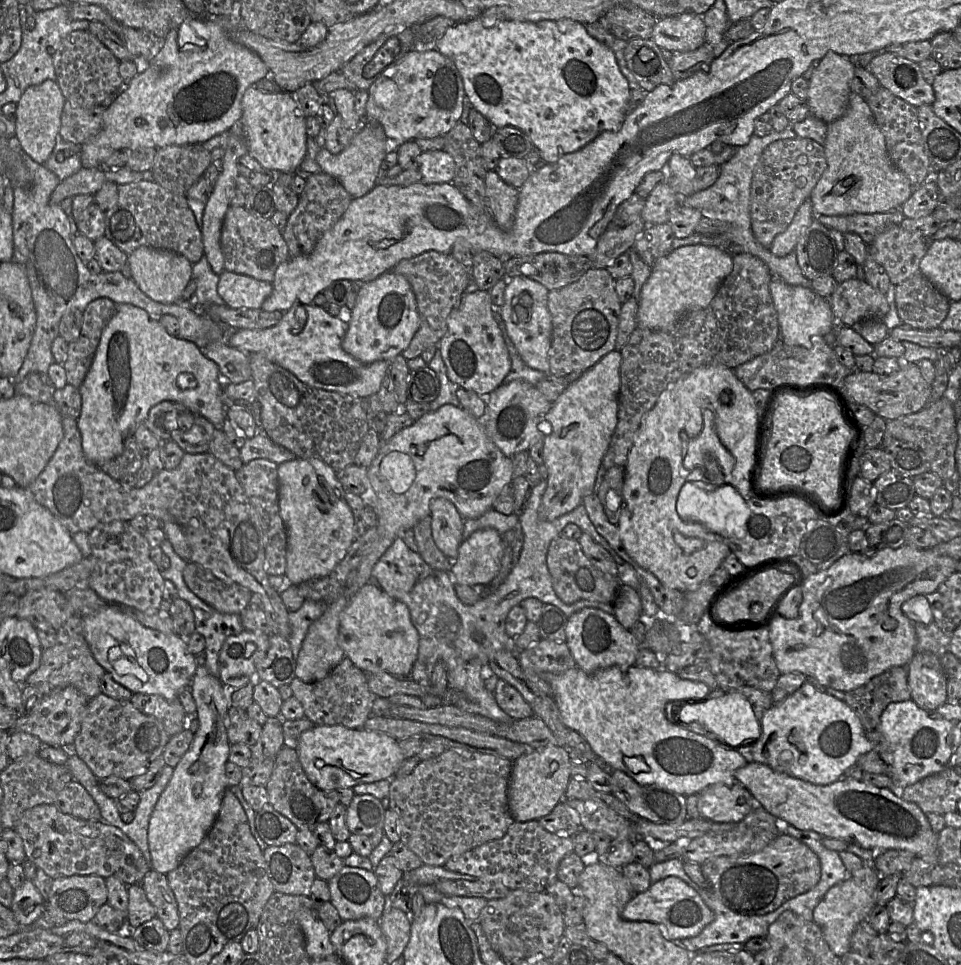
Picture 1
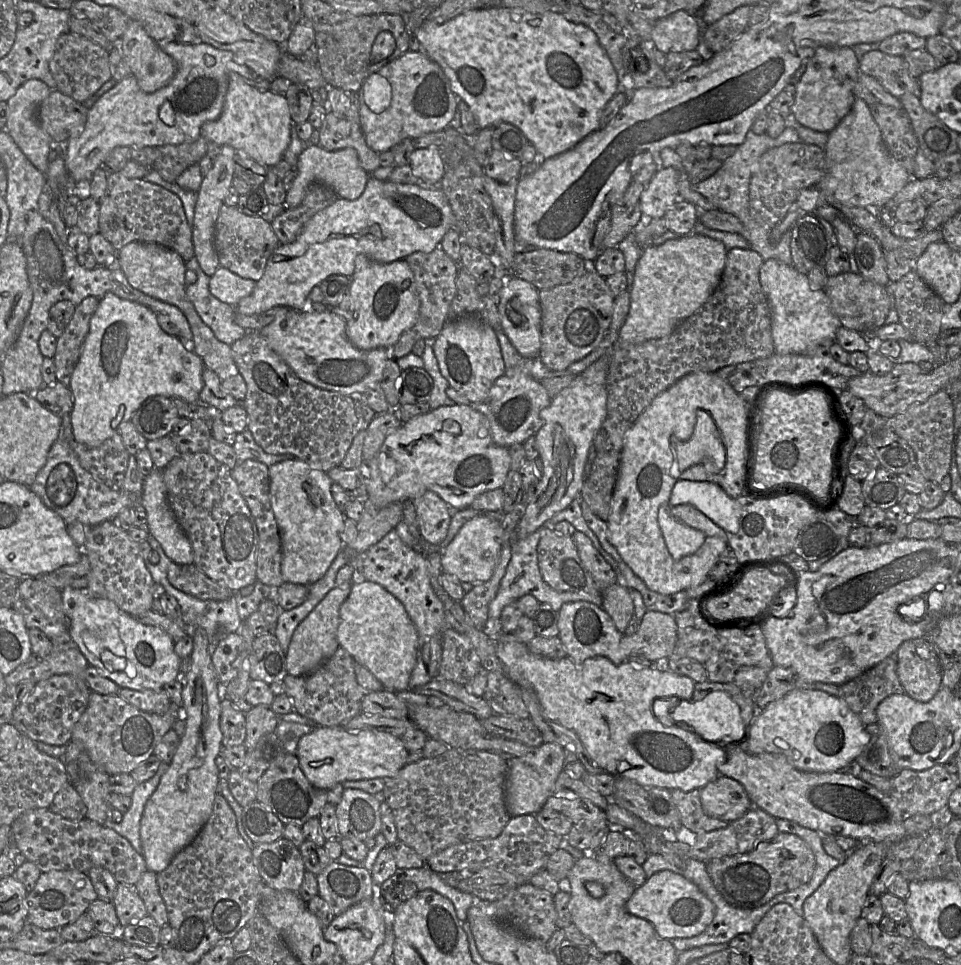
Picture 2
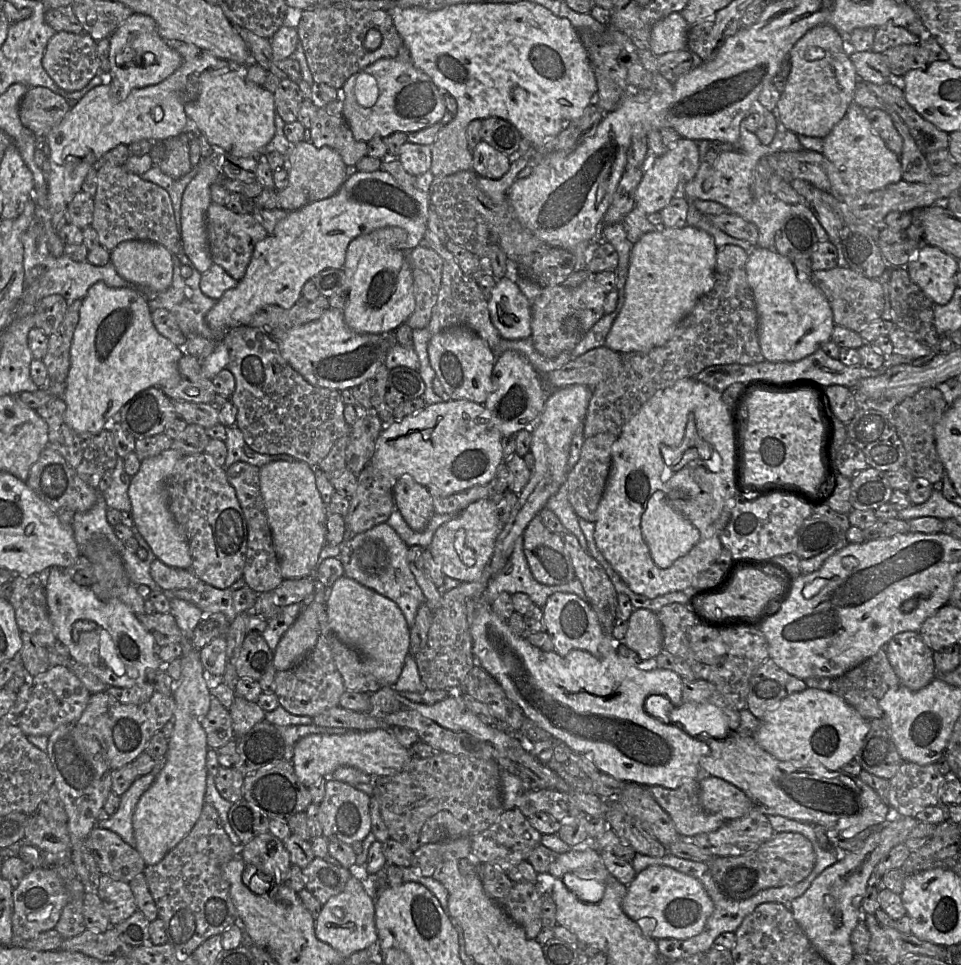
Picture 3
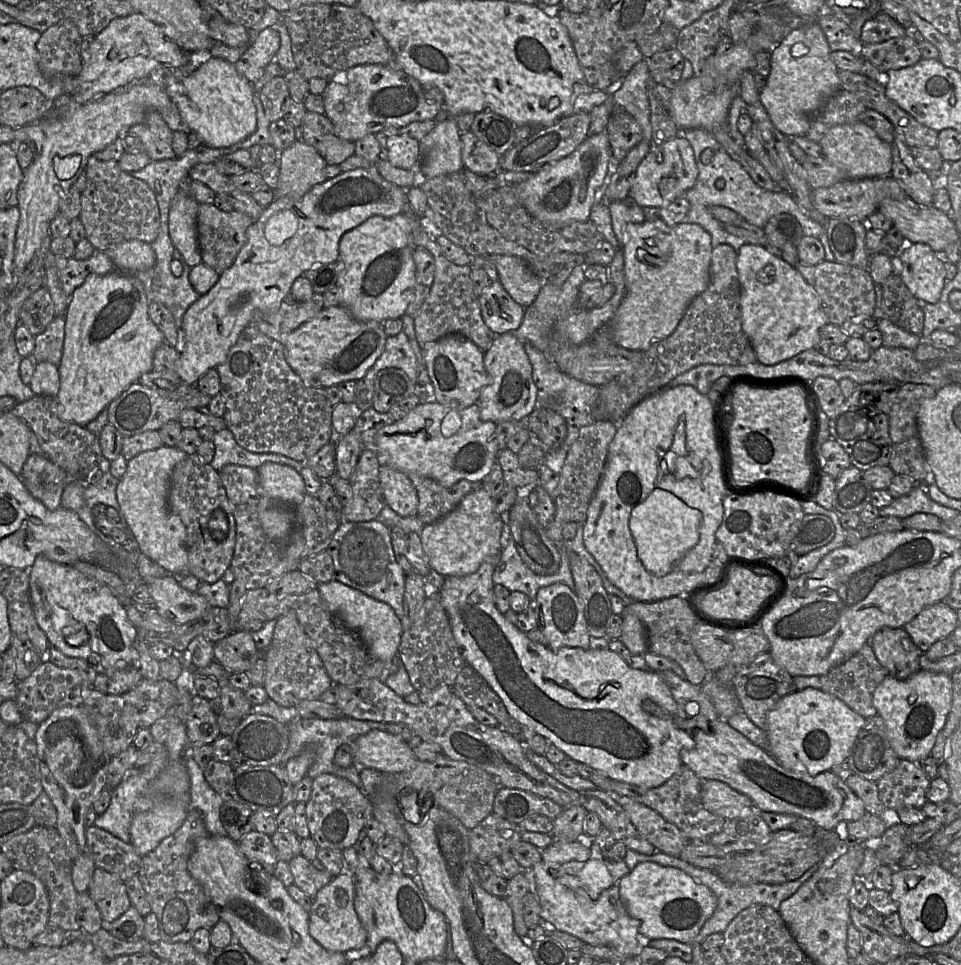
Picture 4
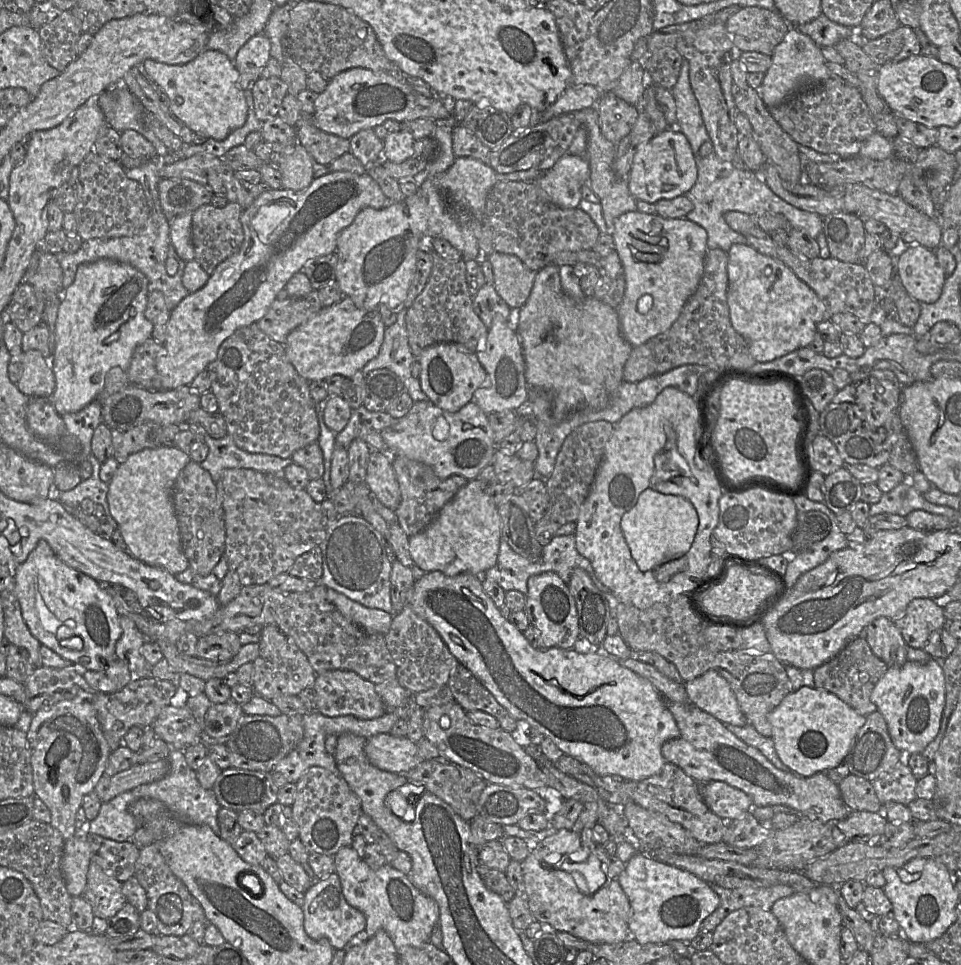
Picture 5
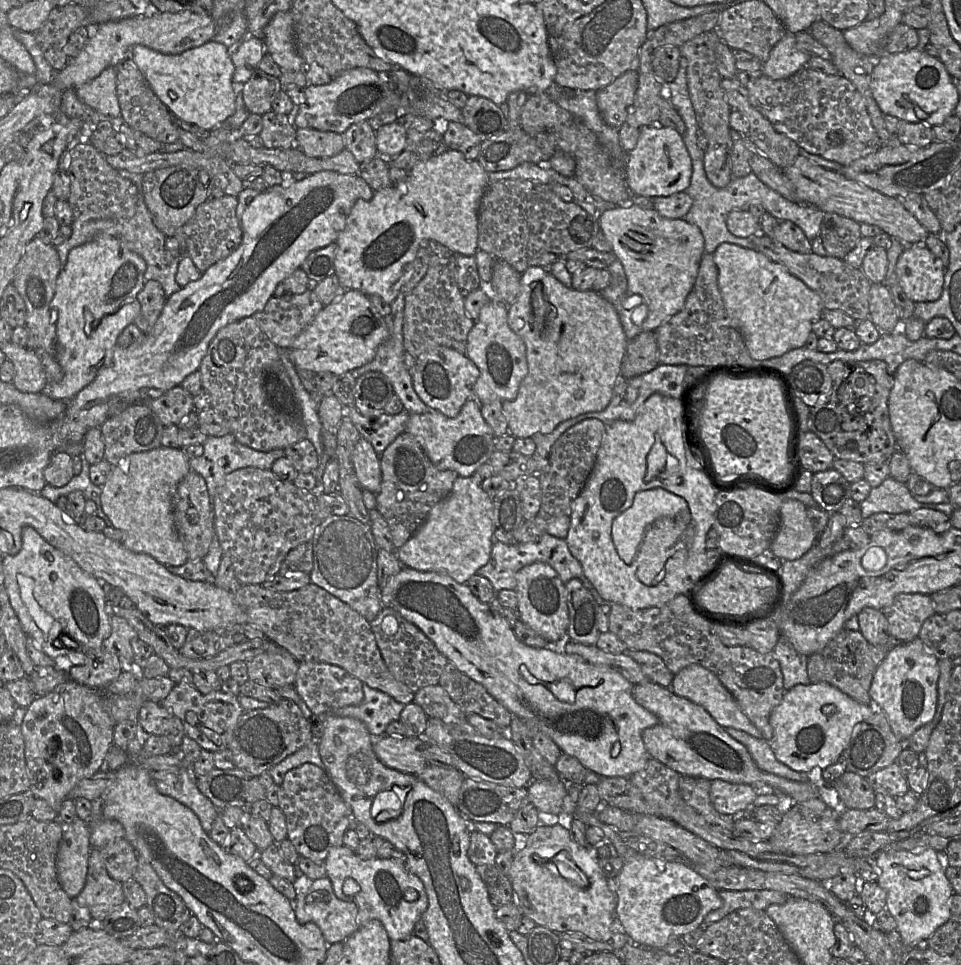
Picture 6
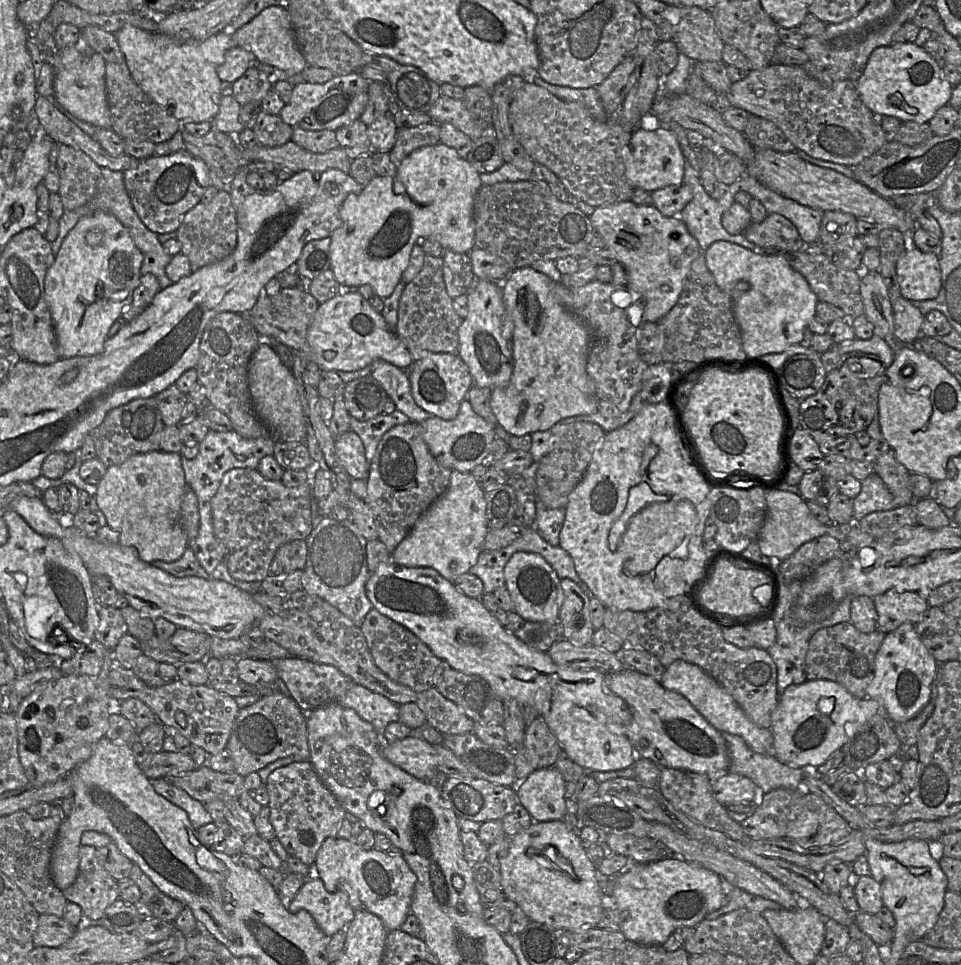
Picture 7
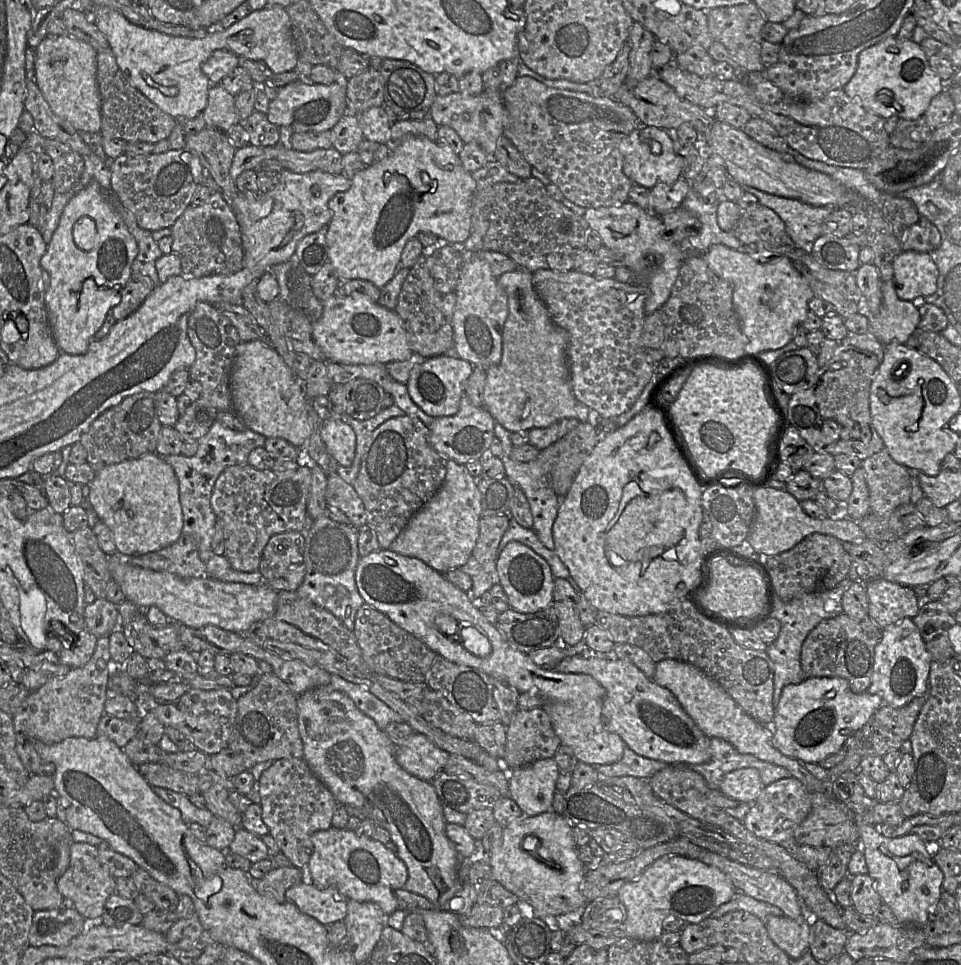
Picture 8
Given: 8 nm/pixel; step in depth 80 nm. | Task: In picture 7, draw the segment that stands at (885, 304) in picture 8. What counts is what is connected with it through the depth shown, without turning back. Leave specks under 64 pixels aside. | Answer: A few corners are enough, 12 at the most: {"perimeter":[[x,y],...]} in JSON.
{"perimeter":[[903,297],[893,299],[895,337],[912,345],[924,315]]}

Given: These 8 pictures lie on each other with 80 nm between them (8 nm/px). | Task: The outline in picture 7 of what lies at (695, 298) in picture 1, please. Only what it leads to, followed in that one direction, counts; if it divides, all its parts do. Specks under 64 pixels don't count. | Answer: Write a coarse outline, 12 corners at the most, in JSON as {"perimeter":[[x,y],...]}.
{"perimeter":[[624,201],[590,221],[642,295],[647,322],[675,306],[702,254],[679,217]]}

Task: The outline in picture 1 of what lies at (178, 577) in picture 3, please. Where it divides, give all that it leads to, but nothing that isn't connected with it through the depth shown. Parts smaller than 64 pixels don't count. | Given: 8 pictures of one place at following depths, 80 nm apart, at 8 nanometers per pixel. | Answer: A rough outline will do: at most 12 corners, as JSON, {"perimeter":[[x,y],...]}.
{"perimeter":[[188,562],[183,579],[220,613],[240,615],[248,589]]}

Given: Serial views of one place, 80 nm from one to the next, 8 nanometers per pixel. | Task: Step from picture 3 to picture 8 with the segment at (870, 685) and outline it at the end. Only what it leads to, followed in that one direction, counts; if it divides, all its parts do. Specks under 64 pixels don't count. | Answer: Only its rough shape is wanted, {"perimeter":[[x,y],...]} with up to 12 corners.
{"perimeter":[[869,616],[822,620],[806,637],[806,678],[866,692],[883,628]]}

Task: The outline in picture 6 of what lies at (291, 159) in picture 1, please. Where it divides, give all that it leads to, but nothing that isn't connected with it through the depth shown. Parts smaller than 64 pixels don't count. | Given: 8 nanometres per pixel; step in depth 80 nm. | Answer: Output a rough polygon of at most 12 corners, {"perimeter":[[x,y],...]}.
{"perimeter":[[136,45],[136,63],[173,116],[212,131],[235,113],[230,49],[177,55]]}

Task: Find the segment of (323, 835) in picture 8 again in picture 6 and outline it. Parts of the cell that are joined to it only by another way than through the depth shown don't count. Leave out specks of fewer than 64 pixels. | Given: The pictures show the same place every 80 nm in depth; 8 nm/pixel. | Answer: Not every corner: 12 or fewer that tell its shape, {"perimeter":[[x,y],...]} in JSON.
{"perimeter":[[344,845],[323,864],[336,896],[391,940],[427,909],[422,881],[391,857]]}

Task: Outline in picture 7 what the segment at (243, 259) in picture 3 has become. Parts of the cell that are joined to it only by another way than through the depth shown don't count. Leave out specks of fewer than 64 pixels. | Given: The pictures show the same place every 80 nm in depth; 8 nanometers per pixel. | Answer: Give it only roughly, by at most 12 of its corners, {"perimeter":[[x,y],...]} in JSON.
{"perimeter":[[231,196],[185,214],[176,238],[195,272],[237,245]]}

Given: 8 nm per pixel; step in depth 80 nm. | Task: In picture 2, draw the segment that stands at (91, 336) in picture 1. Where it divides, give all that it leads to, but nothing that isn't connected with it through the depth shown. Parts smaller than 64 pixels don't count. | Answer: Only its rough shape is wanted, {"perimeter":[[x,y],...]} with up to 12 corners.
{"perimeter":[[85,298],[57,338],[57,383],[69,385],[100,298]]}

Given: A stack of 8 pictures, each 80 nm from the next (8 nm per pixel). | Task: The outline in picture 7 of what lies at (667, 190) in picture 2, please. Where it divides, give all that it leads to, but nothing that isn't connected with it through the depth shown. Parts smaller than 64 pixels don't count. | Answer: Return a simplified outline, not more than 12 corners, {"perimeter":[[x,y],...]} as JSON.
{"perimeter":[[639,126],[625,151],[630,185],[650,193],[684,183],[675,135]]}

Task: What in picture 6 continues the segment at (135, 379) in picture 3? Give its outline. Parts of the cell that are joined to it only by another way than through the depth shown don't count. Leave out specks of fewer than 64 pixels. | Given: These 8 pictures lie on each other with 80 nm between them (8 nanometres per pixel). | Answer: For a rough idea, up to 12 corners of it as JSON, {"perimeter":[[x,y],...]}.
{"perimeter":[[98,234],[70,250],[52,300],[71,400],[141,313],[141,256]]}

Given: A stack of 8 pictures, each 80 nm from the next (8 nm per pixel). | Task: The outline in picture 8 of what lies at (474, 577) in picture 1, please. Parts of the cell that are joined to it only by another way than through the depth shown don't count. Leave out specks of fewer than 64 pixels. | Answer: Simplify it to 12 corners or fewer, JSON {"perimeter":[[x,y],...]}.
{"perimeter":[[448,460],[443,484],[388,550],[441,574],[472,556],[476,479]]}

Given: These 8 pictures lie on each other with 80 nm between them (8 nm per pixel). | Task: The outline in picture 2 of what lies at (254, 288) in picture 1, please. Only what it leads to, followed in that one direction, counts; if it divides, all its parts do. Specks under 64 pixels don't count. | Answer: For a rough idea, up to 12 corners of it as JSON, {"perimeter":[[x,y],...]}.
{"perimeter":[[220,265],[209,290],[235,307],[252,293],[256,281]]}

